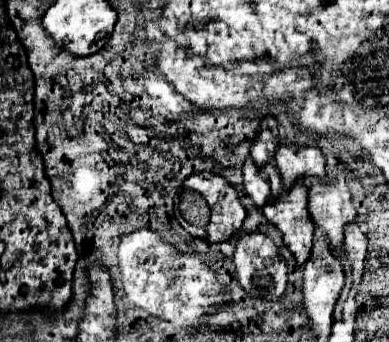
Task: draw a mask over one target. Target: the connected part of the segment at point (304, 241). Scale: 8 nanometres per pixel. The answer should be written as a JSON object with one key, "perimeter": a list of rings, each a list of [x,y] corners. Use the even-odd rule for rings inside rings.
{"perimeter":[[[296,183],[284,195],[270,199],[270,203],[262,207],[262,213],[282,233],[282,241],[294,253],[298,265],[304,265],[306,259],[310,259],[314,241],[314,225],[308,215],[308,187]]]}

